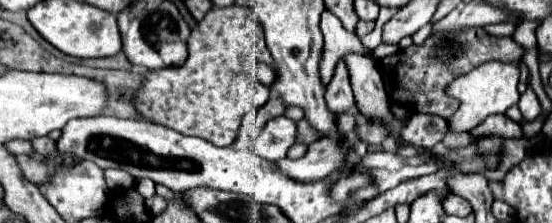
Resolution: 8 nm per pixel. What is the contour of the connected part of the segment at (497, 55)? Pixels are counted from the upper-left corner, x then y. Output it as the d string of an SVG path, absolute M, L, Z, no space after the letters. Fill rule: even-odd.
M465 28L461 32L441 32L435 36L429 36L421 46L413 44L405 50L399 50L393 56L385 56L379 62L379 72L385 82L387 96L413 110L413 112L425 112L425 114L439 114L443 118L451 118L459 102L445 96L443 88L455 80L457 76L463 76L477 68L483 62L499 60L505 64L517 64L523 60L525 48L517 44L511 36L491 36L485 28Z

